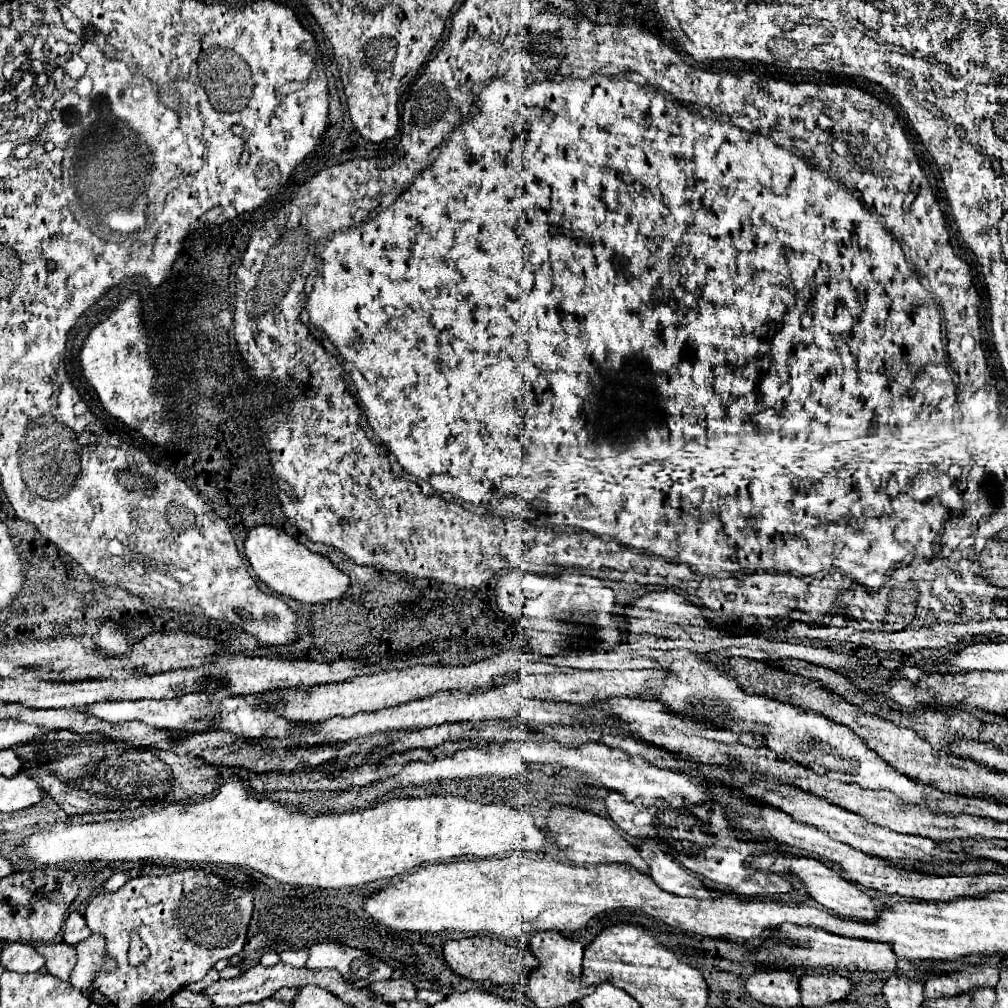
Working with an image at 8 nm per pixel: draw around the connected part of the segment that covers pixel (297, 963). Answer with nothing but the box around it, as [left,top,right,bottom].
[282,949,308,967]

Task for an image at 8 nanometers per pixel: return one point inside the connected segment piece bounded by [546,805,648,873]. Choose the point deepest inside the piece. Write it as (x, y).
(584, 838)

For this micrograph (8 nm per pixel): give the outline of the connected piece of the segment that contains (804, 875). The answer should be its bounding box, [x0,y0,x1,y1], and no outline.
[770,855,878,921]

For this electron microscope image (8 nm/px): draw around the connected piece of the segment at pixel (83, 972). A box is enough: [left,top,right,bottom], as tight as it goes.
[70,933,112,989]

